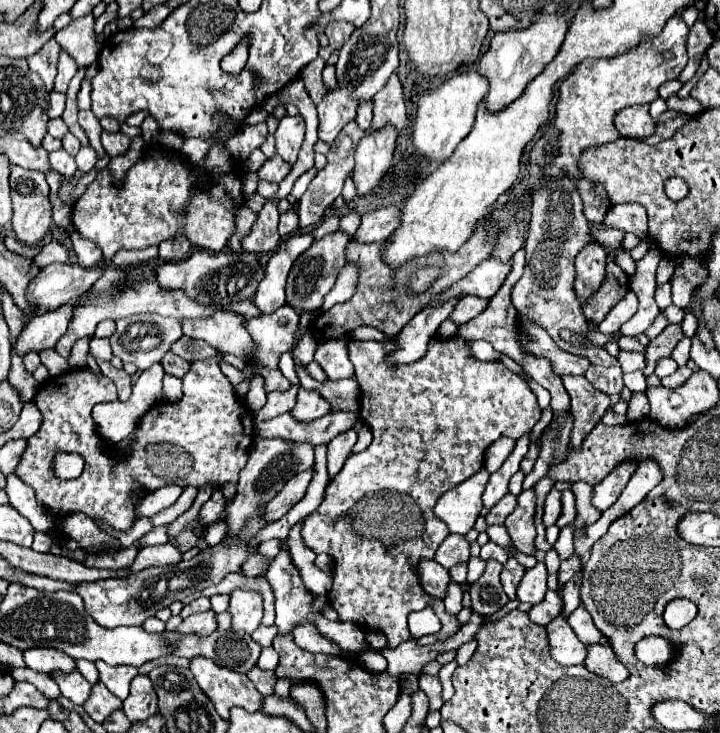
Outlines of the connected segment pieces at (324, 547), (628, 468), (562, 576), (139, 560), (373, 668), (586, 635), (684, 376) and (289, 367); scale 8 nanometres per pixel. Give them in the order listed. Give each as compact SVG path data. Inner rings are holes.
M434 337L424 358L412 364L396 366L384 364L384 356L394 350L394 342L388 338L382 342L352 340L348 350L362 392L360 418L366 423L369 420L374 438L366 450L352 454L344 462L344 468L328 484L322 504L304 520L302 538L308 548L312 548L316 554L328 554L334 562L334 584L328 600L338 612L338 620L356 622L368 630L382 632L388 636L388 648L396 648L402 642L414 640L408 630L408 614L422 610L424 606L432 606L442 622L442 630L416 638L416 642L420 646L444 642L460 630L460 622L456 616L446 612L442 600L436 600L422 590L414 572L414 564L420 558L434 558L436 548L448 536L446 524L434 516L434 504L446 490L458 486L482 468L486 448L494 440L500 436L518 440L522 434L532 430L536 420L540 420L538 400L518 374L510 372L498 362L476 360L470 354L468 344L460 338L444 340ZM438 402L448 404L442 408ZM460 424L464 424L464 440L460 440Z
M620 464L612 474L608 474L602 482L598 482L592 490L592 506L600 512L604 512L610 504L616 502L620 492L624 490L624 484L628 484L632 472L636 472L636 464Z
M570 556L568 560L562 560L562 564L560 564L560 570L558 570L558 580L560 580L560 584L558 584L558 596L562 596L562 588L564 588L564 584L574 576L574 572L580 568L580 560L578 560L578 556Z
M170 542L164 546L146 546L138 552L128 576L138 574L140 570L150 566L174 566L178 562L180 562L180 552Z
M371 649L359 656L360 664L370 672L380 673L387 669L387 661L379 651Z
M582 604L570 614L568 622L570 622L570 626L572 626L574 632L576 632L576 636L578 636L582 642L586 642L586 644L590 644L590 642L600 642L602 634L600 634L600 630L592 624L592 616L588 616L588 612L584 610Z
M680 366L674 374L662 378L662 386L666 386L666 388L678 388L678 386L682 386L690 378L690 374L692 374L692 370L688 366Z
M291 352L282 354L278 366L281 371L294 371L294 384L299 384L299 379L296 374L296 368Z

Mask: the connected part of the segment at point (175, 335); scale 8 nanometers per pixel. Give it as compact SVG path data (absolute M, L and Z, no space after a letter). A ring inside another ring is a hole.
M140 314L128 316L116 322L116 332L108 338L112 346L112 354L122 362L132 362L138 370L150 368L154 362L160 362L162 356L168 352L170 344L182 336L180 320L178 318L164 318L158 314Z

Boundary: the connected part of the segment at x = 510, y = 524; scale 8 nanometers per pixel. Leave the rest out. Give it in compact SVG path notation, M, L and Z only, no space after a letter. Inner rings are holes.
M524 490L518 496L518 506L514 508L514 512L506 518L504 526L514 542L516 548L520 548L524 554L532 554L534 550L534 492L532 490Z

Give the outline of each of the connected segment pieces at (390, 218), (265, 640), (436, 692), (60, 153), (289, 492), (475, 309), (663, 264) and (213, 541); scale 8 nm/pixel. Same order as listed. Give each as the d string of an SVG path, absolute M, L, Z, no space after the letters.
M398 206L380 208L362 216L362 224L352 236L352 240L360 244L384 242L388 240L388 236L392 234L396 226L398 226Z
M260 624L260 626L254 631L254 634L252 634L252 638L256 638L258 644L266 648L266 646L272 644L272 638L274 638L277 633L278 629L275 625L265 626Z
M420 674L418 677L420 690L424 690L430 698L430 710L438 710L442 706L442 682L438 676Z
M56 150L50 154L50 166L54 170L58 170L60 174L74 174L76 168L76 160L74 156L70 156L66 150Z
M308 468L304 472L298 472L292 480L288 480L288 484L276 494L276 498L272 502L268 502L266 520L274 522L274 520L282 518L306 494L306 488L308 488L312 476L314 476L314 468Z
M464 296L456 304L456 308L452 310L452 316L448 316L448 320L452 320L454 324L464 324L472 316L478 316L484 310L486 304L488 304L488 300L482 300L482 298L476 298L476 296Z
M662 258L660 260L660 264L658 264L658 270L656 270L656 282L658 284L664 284L664 282L668 282L670 278L672 278L672 274L674 274L674 268L676 268L676 264L672 262L672 258Z
M225 522L213 523L208 527L205 541L210 545L214 546L224 542L224 538L227 534L227 524Z

